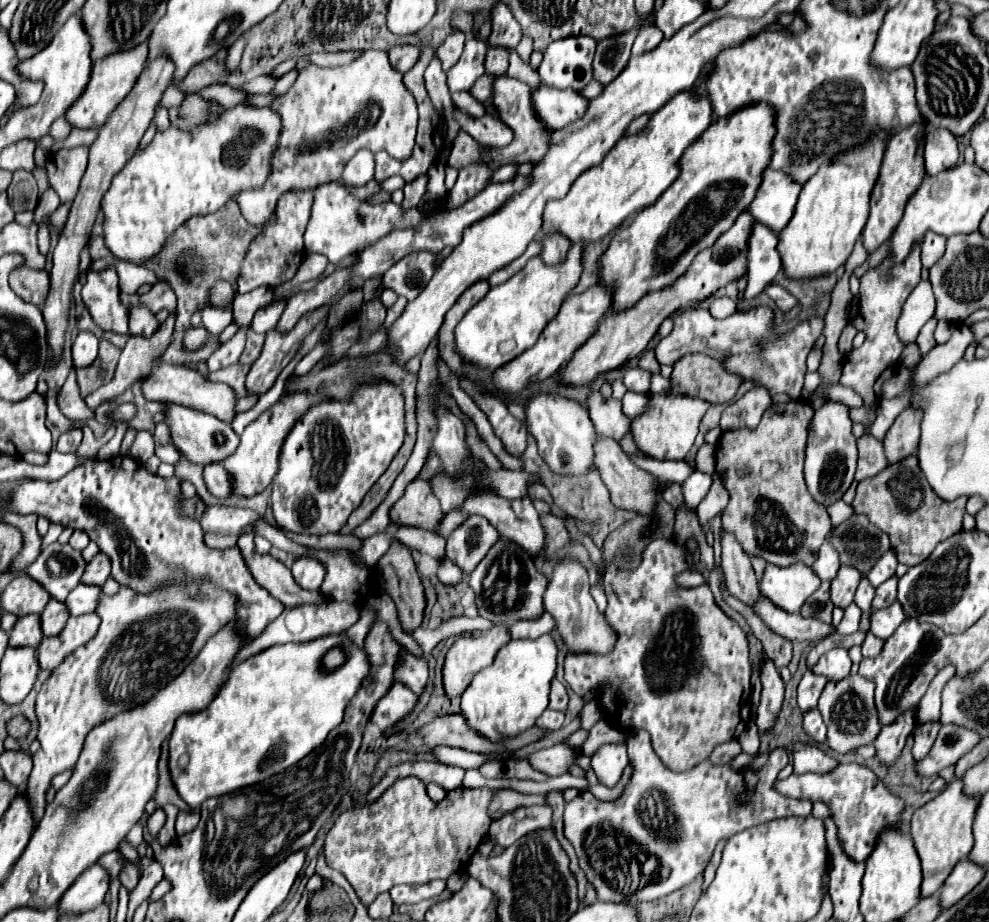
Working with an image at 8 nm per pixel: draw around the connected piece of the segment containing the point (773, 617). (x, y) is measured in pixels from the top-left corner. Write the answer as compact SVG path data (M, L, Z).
M758 596L754 612L762 618L764 624L768 624L770 630L780 634L782 638L788 638L790 642L812 642L826 634L832 634L830 624L784 612L782 608L776 608L776 604L772 604L770 600L764 600L764 596Z

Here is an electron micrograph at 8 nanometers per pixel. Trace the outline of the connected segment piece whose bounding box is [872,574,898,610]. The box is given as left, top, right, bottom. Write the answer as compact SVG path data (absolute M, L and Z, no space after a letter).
M894 574L890 580L886 580L884 584L880 584L876 588L876 596L874 596L872 608L878 610L878 608L886 608L888 604L892 604L896 600L896 588L898 588L898 576Z

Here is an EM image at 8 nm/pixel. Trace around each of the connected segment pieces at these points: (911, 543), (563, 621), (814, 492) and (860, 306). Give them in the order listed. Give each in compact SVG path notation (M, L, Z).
M916 456L900 460L900 464L886 466L872 480L862 480L856 490L852 508L856 514L864 514L890 536L892 550L898 554L898 562L906 566L916 566L930 556L938 542L956 534L962 528L966 498L956 498L952 502L940 500L932 486L926 482L924 472L920 472Z
M564 558L556 564L554 576L544 594L544 608L554 616L556 630L562 636L568 652L592 652L592 654L608 654L616 644L616 630L608 624L606 614L598 610L594 598L590 596L588 574L582 564L574 558Z
M826 402L820 410L814 412L808 434L804 476L810 496L822 506L838 502L848 490L850 482L854 480L856 460L858 450L856 450L856 438L852 434L852 420L848 416L848 406L842 402Z
M916 248L916 252L912 252L912 256L904 260L904 264L900 264L900 268L892 268L892 280L884 280L884 268L888 268L888 264L884 264L882 260L880 266L870 268L860 278L860 290L852 298L852 304L850 304L850 322L866 334L866 340L860 348L854 348L844 358L844 370L842 370L840 384L858 392L864 400L864 408L878 406L882 398L882 382L884 378L892 376L892 372L896 370L900 362L904 344L896 334L896 320L900 316L900 310L906 298L920 282L920 270L922 270L920 248Z

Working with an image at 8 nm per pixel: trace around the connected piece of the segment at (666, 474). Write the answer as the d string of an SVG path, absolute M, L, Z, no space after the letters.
M630 456L636 466L642 470L648 470L660 480L670 480L676 484L684 484L684 480L692 474L692 466L688 466L684 460L654 460L654 458L636 458Z

